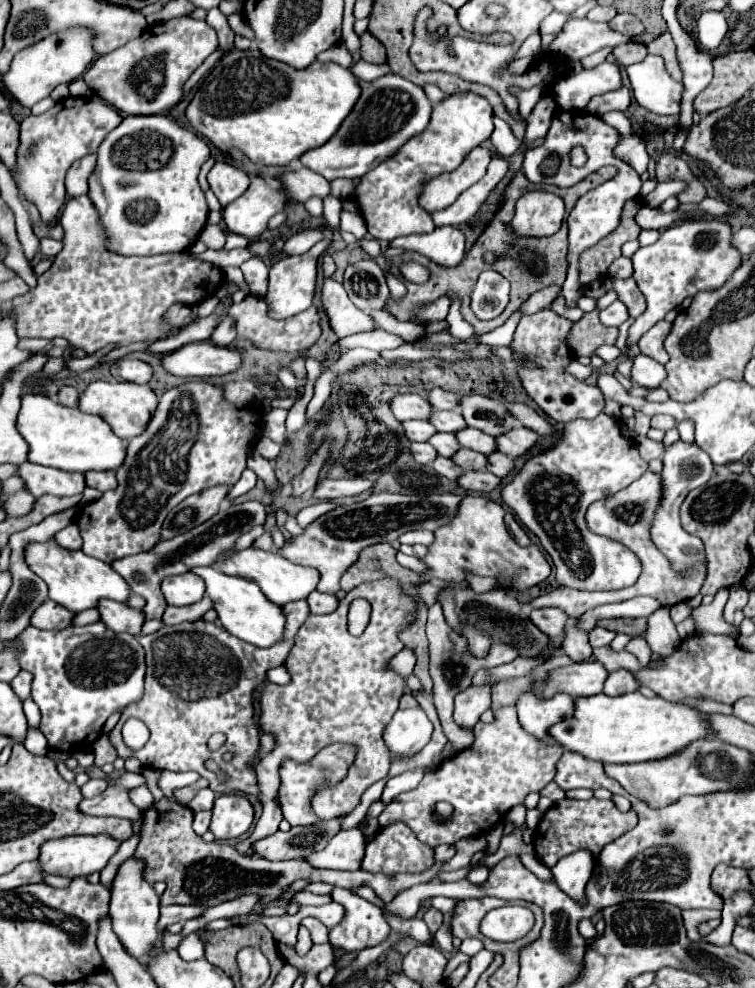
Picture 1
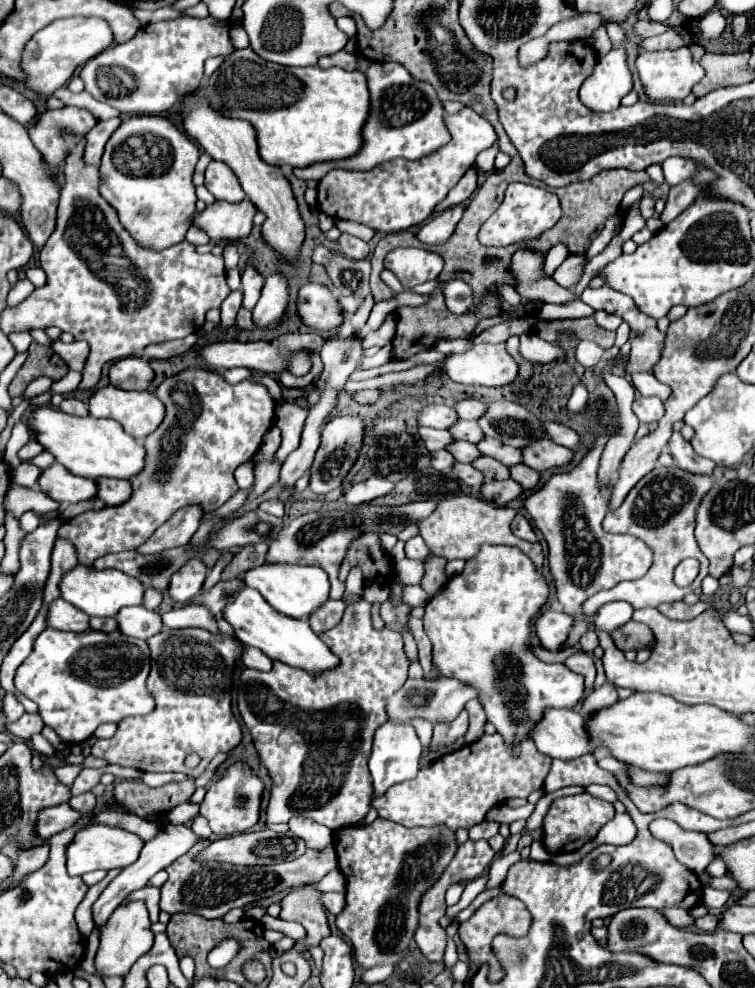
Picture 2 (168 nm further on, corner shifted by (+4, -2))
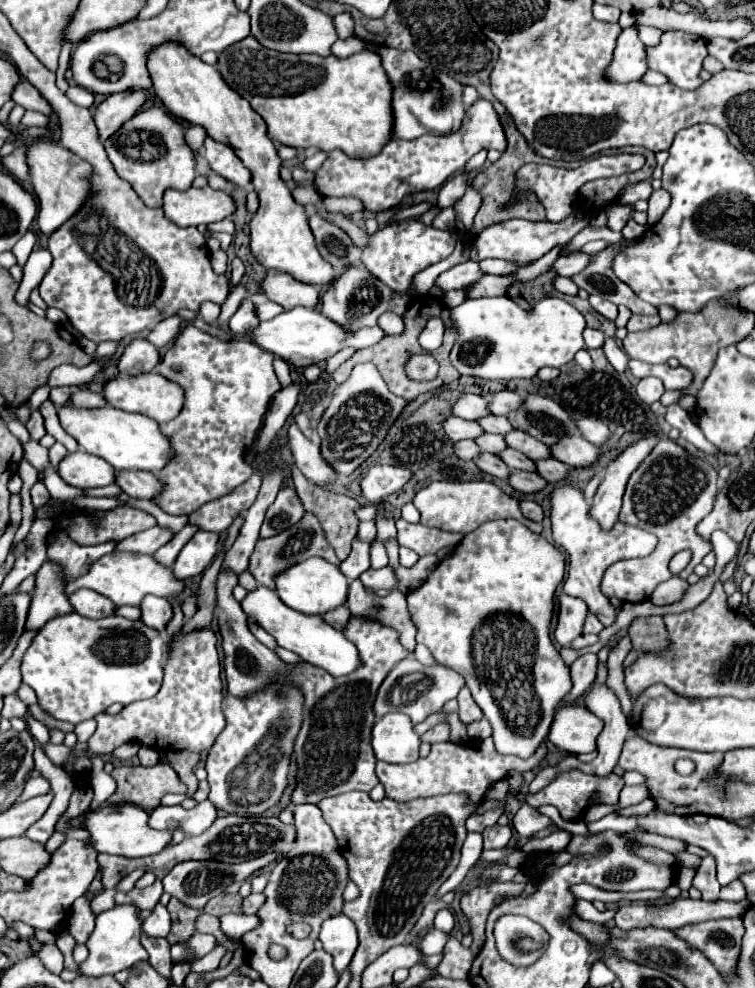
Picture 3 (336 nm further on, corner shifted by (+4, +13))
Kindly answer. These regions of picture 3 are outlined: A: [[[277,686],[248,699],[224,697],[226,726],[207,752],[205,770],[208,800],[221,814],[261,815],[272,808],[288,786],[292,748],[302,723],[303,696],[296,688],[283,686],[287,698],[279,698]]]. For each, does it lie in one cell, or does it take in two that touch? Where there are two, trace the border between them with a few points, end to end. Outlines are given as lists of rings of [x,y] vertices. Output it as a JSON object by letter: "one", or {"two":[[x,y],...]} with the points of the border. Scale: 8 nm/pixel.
{"A":"one"}

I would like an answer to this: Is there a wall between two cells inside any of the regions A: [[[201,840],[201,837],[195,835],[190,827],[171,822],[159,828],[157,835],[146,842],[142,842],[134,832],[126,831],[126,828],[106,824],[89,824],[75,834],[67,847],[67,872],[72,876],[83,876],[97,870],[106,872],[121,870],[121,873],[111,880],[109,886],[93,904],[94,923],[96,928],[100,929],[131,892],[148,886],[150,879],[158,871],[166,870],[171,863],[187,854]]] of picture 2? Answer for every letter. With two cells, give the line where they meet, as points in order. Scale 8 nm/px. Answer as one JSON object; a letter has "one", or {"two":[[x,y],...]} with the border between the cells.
{"A":{"two":[[145,842],[135,860],[121,870]]}}

